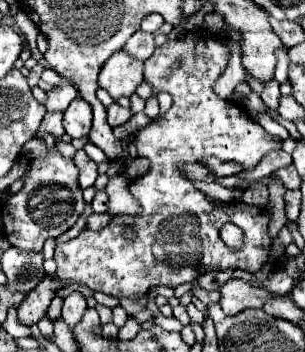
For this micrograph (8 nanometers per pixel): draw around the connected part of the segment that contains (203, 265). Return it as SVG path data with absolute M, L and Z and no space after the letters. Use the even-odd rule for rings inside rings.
M190 32L182 40L166 42L156 48L154 56L144 62L144 78L152 84L154 90L158 92L170 92L172 96L172 108L164 114L160 114L156 120L152 120L148 126L144 126L138 136L136 136L136 146L138 146L138 156L146 156L150 160L150 170L140 176L138 180L130 182L132 194L138 198L142 204L142 214L136 218L124 218L124 216L114 216L102 230L92 232L92 230L82 230L76 238L58 244L56 246L56 274L46 276L26 298L16 306L18 310L18 322L24 326L36 324L42 316L46 316L46 310L50 306L50 300L54 294L62 288L54 282L60 280L72 280L76 284L84 284L94 292L104 292L116 298L130 298L138 300L148 294L150 288L164 284L170 288L176 288L178 284L184 282L194 282L198 276L210 270L228 270L228 268L240 268L246 272L260 272L264 264L272 260L270 256L270 246L272 238L268 234L268 222L270 214L268 210L248 206L248 204L224 204L224 206L212 206L202 192L194 188L194 184L178 170L178 162L198 162L204 156L216 156L220 160L232 160L244 166L244 170L252 170L262 156L266 156L268 150L282 150L282 140L276 136L266 134L266 130L250 120L242 108L230 100L224 100L212 92L212 84L218 80L218 76L224 72L228 64L228 52L226 46L212 38L210 34L204 32ZM180 60L182 66L178 70L170 70L172 62ZM232 222L244 232L244 242L238 250L228 248L222 238L220 238L220 228L222 224ZM132 228L134 230L134 240L124 238L124 230Z

